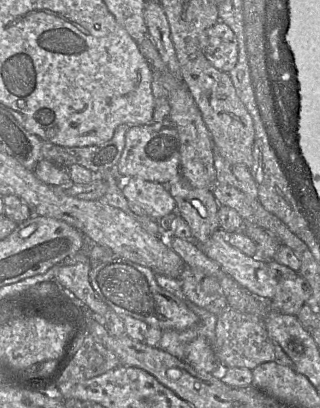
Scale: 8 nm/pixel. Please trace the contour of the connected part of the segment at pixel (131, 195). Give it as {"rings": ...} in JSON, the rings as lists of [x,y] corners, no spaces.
{"rings":[[[138,177],[120,178],[122,192],[130,205],[137,209],[137,213],[145,214],[154,220],[176,211],[176,202],[169,193],[167,186],[158,182],[146,181]]]}

